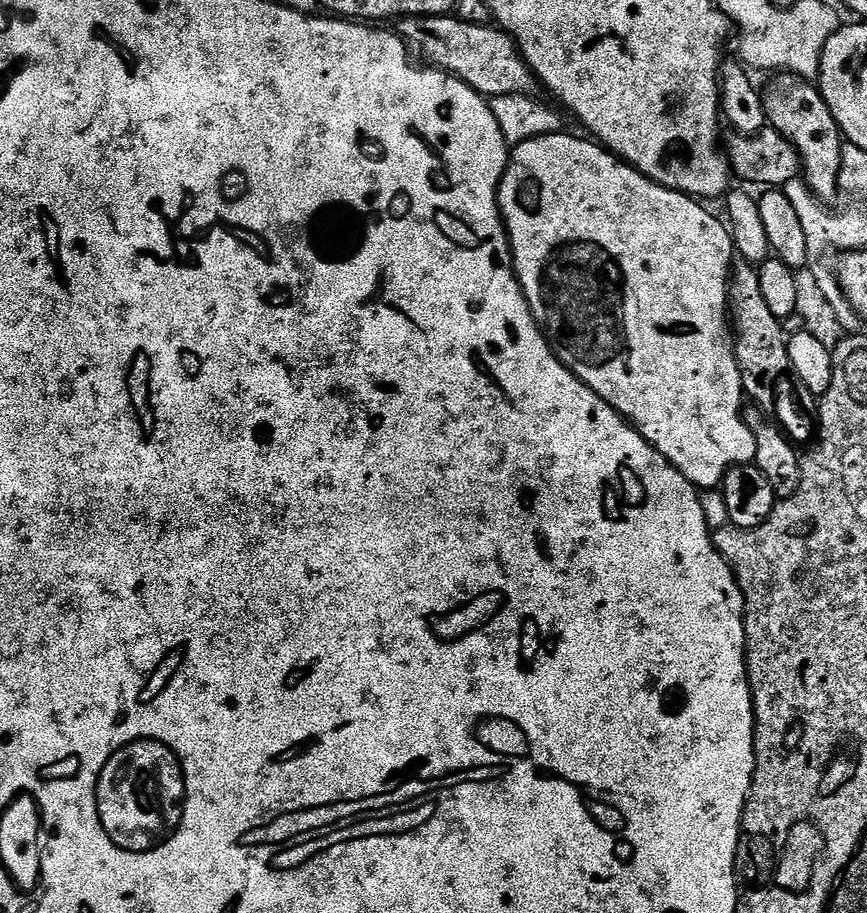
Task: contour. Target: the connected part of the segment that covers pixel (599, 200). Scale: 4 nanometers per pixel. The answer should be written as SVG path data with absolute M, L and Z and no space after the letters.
M561 130L515 145L500 182L500 214L508 230L508 243L512 245L512 262L520 280L520 288L528 299L533 318L541 332L548 337L557 358L586 387L598 393L614 411L629 421L697 489L715 489L723 481L728 469L736 464L753 463L756 459L756 436L744 420L742 411L746 404L746 386L736 361L734 332L730 327L728 311L728 285L734 267L734 245L729 225L721 217L720 221L714 213L707 212L699 199L656 184L636 168L625 164L620 157L613 156L595 139L579 140L576 136L567 136L566 132Z

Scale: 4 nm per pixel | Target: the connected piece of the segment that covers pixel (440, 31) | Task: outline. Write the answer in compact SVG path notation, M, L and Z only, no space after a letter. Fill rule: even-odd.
M455 15L406 16L399 21L398 35L409 49L421 52L431 67L456 76L485 98L493 96L527 96L535 93L538 81L520 55L515 40L496 26L474 25Z

